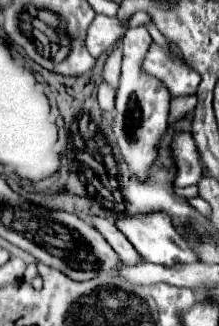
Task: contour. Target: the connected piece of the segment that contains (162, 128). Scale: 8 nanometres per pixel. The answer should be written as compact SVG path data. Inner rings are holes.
M145 27L129 29L121 39L123 49L123 67L121 79L115 97L115 111L113 111L113 133L117 137L117 145L121 149L121 157L127 163L131 175L139 181L147 181L151 165L157 161L157 147L161 137L167 131L167 115L169 115L169 91L159 79L141 73L141 59L145 51L153 43L151 35Z

